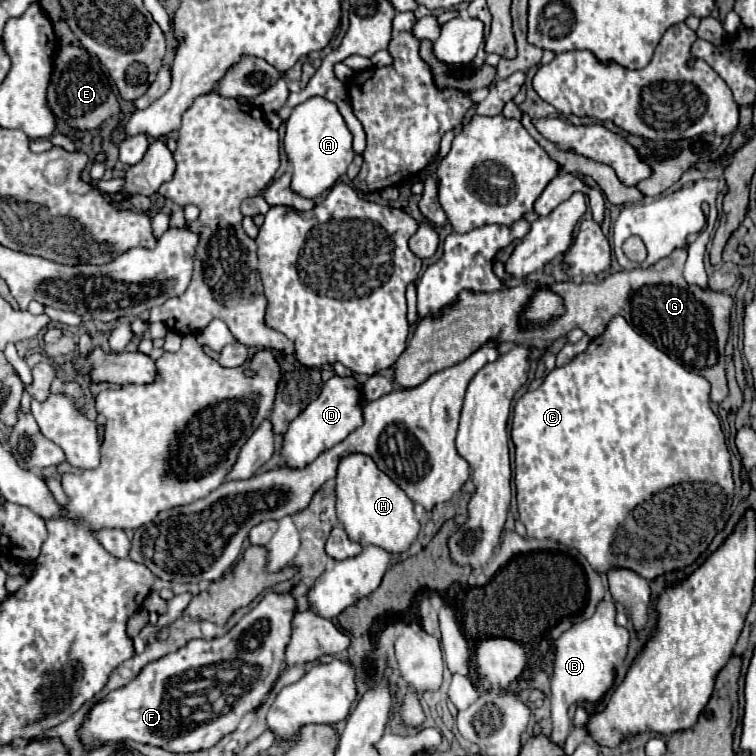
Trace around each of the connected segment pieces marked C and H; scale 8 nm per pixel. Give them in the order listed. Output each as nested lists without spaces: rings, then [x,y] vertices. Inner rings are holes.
[[[616,316],[608,324],[606,332],[588,344],[586,352],[578,354],[566,366],[554,368],[538,390],[530,390],[518,398],[514,406],[510,434],[516,446],[514,482],[518,492],[518,518],[526,526],[528,536],[536,540],[556,540],[558,544],[576,548],[600,574],[606,574],[610,568],[628,568],[646,580],[656,580],[666,572],[684,570],[686,566],[692,566],[706,552],[712,538],[718,534],[718,530],[722,530],[722,526],[730,516],[730,506],[734,498],[730,454],[724,444],[724,432],[720,420],[710,410],[708,380],[676,364],[670,356],[666,356],[662,350],[652,346],[646,338],[642,338],[622,316]]]
[[[350,454],[340,460],[336,476],[336,512],[352,542],[362,546],[380,546],[392,556],[408,552],[420,530],[412,500],[384,472],[376,468],[370,456],[364,454]]]

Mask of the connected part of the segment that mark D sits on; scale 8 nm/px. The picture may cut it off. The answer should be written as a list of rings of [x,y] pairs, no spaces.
[[[352,374],[346,378],[332,376],[322,386],[320,396],[314,402],[310,402],[304,408],[304,412],[300,412],[300,416],[296,416],[296,420],[292,420],[290,428],[286,430],[284,440],[282,440],[282,448],[280,448],[282,464],[288,468],[308,466],[318,454],[332,448],[340,440],[344,440],[362,422],[364,420],[362,420],[362,402],[360,402],[358,382],[354,380]]]

